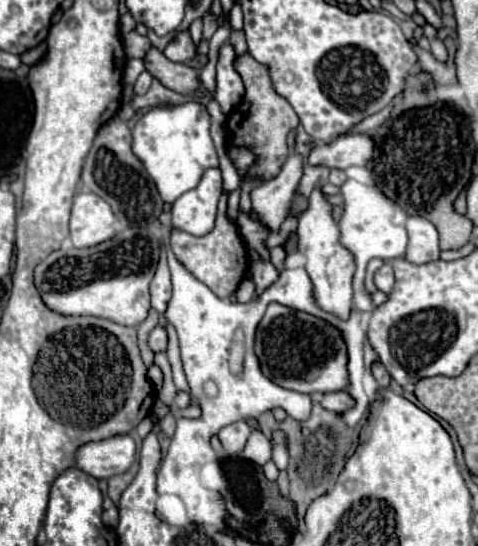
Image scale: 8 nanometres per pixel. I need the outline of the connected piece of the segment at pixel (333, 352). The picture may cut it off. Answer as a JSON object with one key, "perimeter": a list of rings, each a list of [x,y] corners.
{"perimeter":[[[270,303],[256,331],[254,351],[260,361],[262,373],[284,389],[310,395],[340,391],[348,387],[346,345],[340,337],[340,331],[314,315],[294,311],[280,303]]]}

